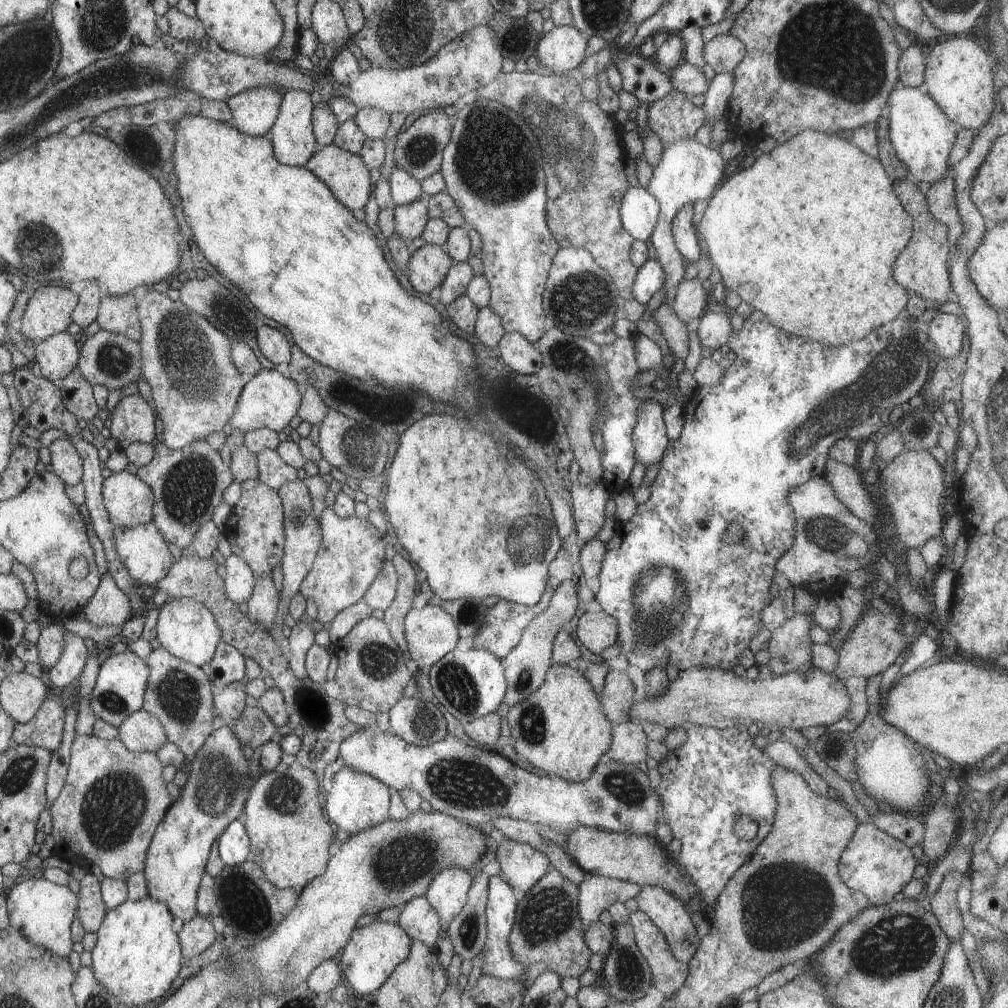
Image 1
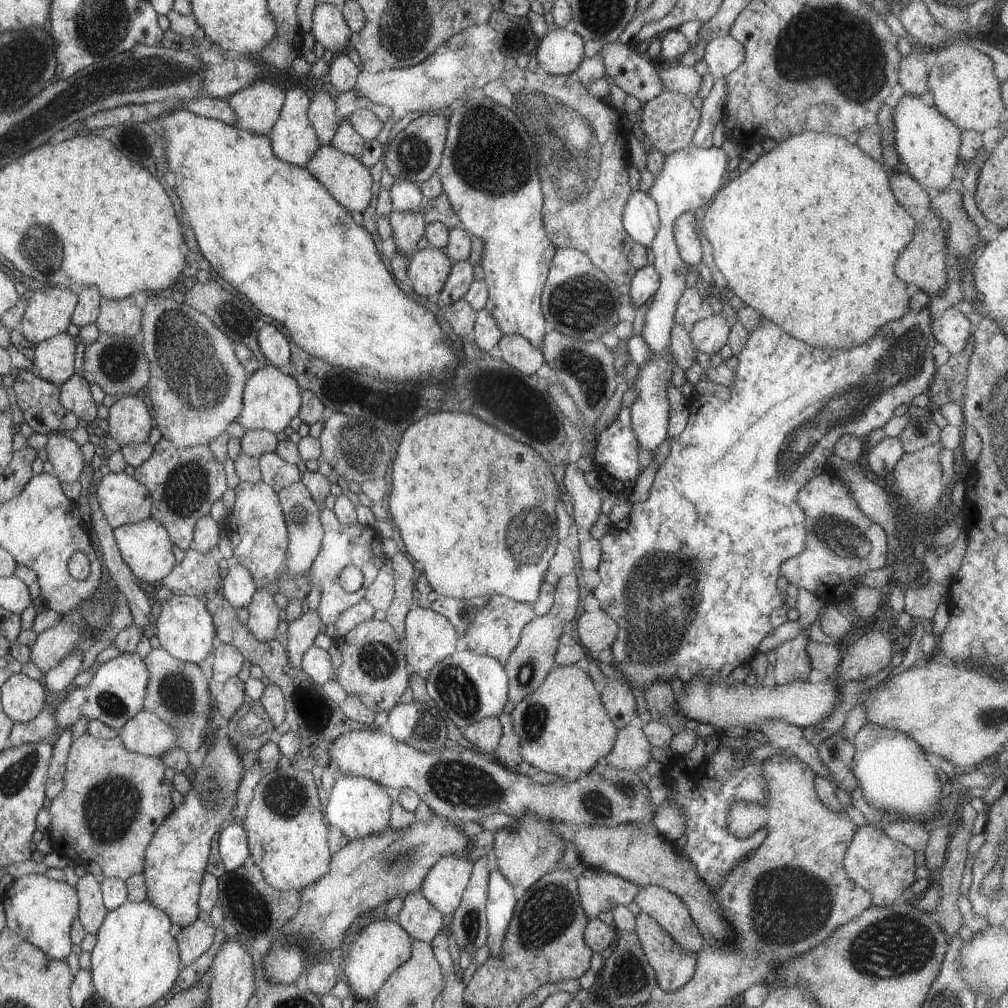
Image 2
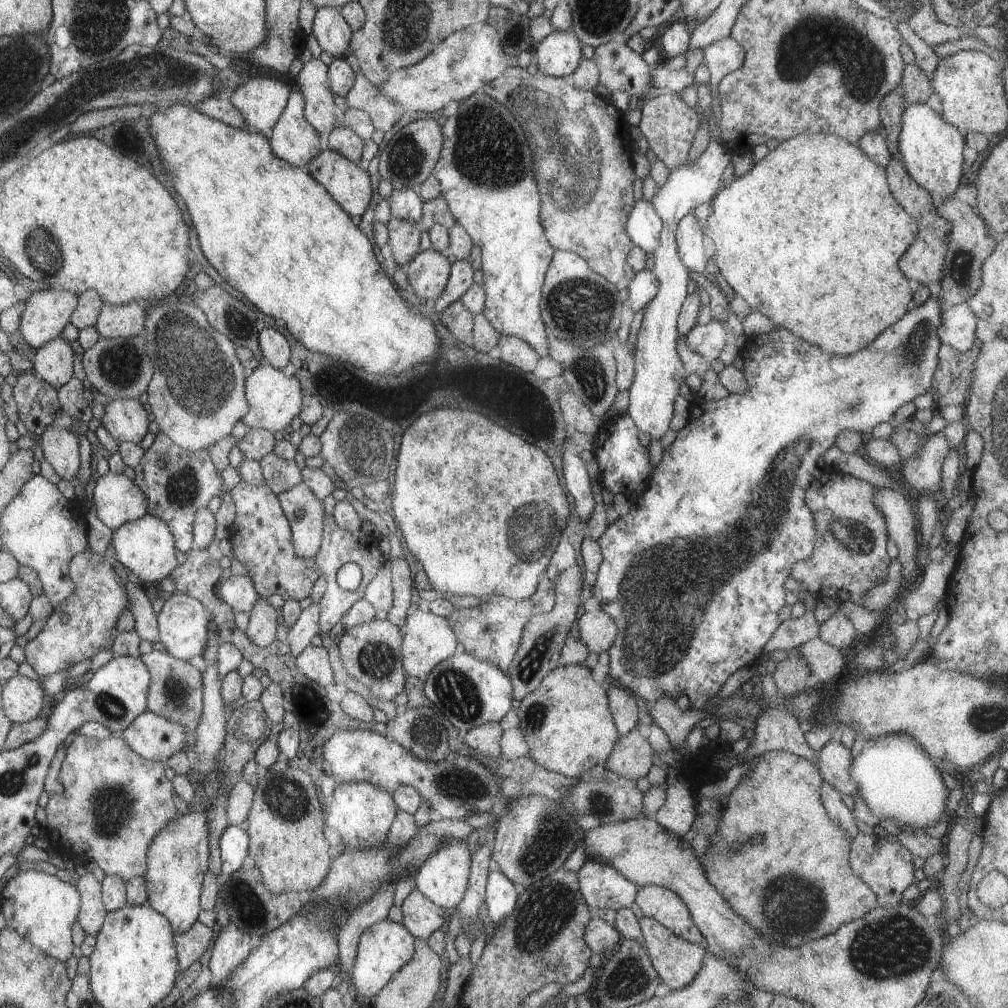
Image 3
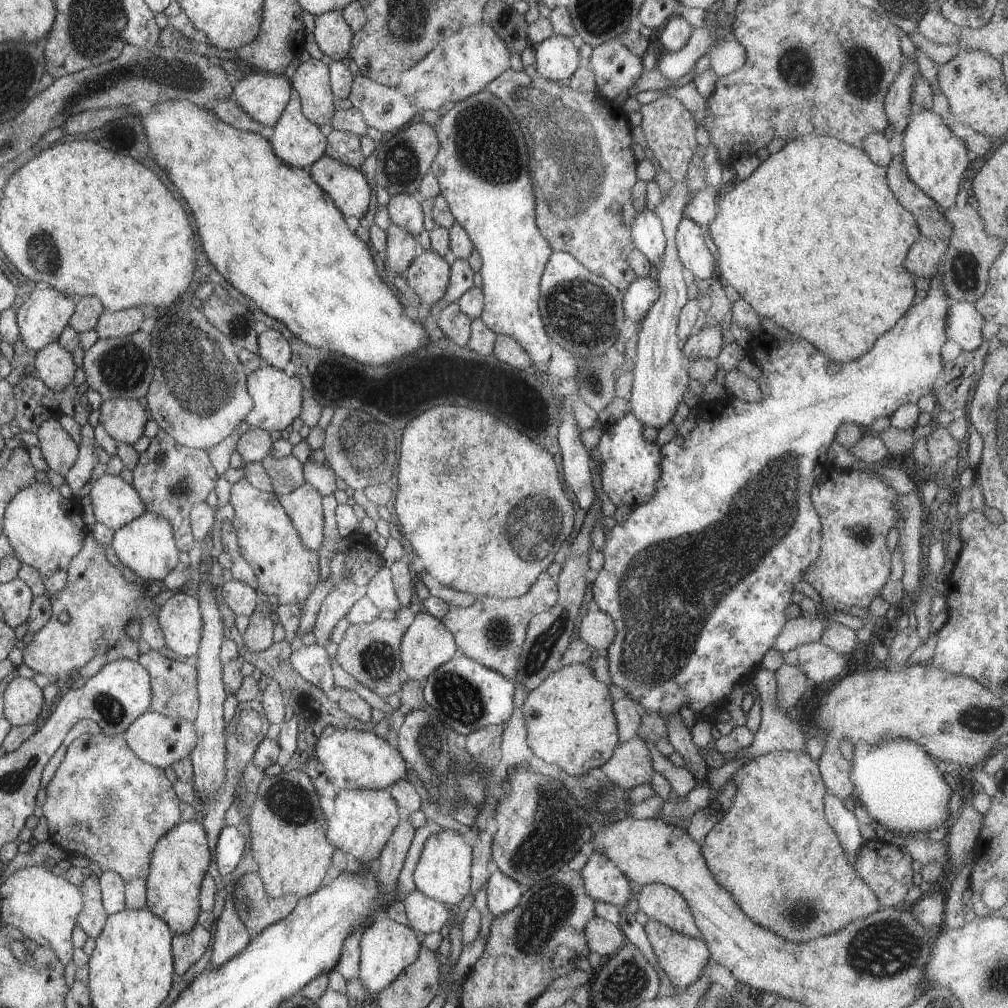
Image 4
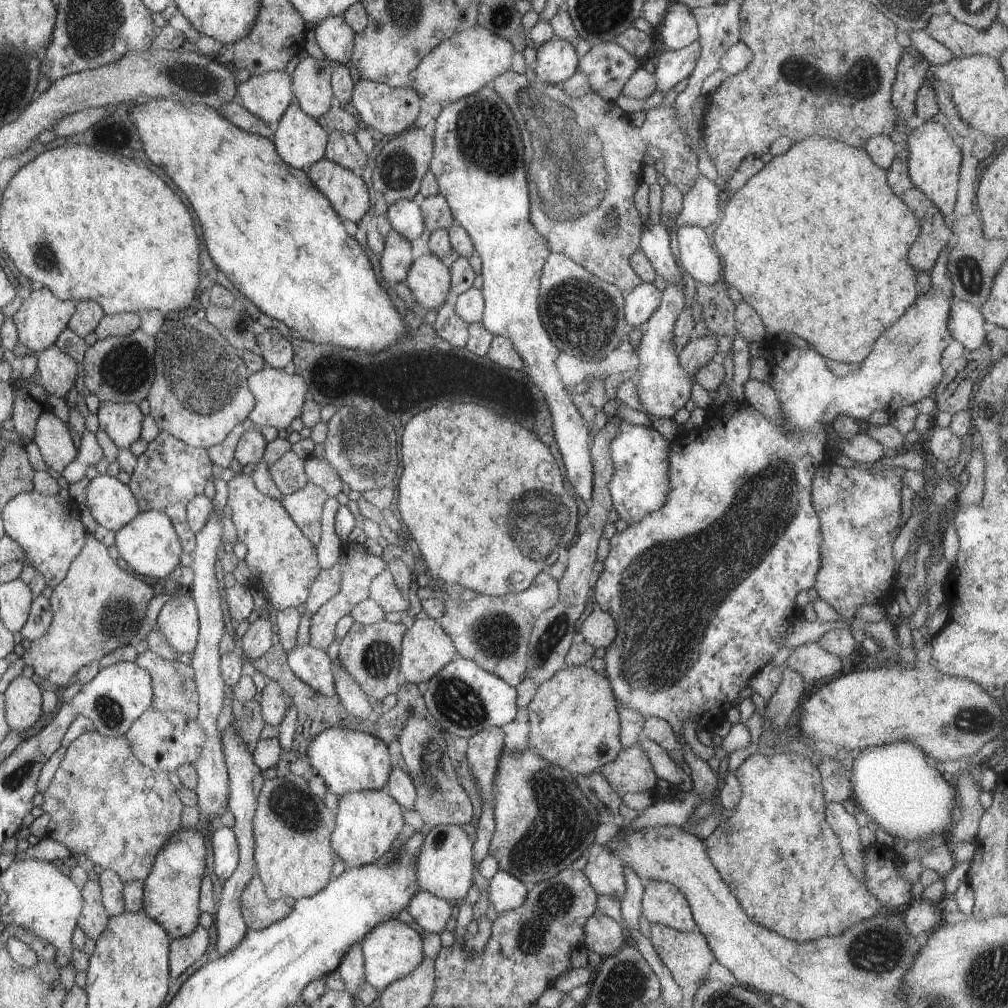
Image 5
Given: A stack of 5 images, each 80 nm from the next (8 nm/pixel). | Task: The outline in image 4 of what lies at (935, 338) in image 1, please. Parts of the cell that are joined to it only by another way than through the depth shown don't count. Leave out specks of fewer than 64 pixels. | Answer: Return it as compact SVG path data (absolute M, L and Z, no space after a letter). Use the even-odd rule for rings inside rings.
M951 302L945 324L948 340L957 343L962 351L972 352L982 344L984 318L972 303Z

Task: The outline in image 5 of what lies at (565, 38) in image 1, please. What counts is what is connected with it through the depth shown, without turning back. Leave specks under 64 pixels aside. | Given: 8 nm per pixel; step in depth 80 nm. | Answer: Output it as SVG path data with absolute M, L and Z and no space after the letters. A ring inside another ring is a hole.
M554 37L536 48L533 69L537 79L558 86L569 80L578 71L579 57L575 47L568 40Z

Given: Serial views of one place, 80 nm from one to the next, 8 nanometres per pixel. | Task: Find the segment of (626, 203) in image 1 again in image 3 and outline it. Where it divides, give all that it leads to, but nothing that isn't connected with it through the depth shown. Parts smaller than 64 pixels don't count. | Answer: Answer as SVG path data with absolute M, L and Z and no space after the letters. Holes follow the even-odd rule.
M643 198L636 200L626 222L626 232L635 246L652 253L660 245L660 232L664 222L651 202Z

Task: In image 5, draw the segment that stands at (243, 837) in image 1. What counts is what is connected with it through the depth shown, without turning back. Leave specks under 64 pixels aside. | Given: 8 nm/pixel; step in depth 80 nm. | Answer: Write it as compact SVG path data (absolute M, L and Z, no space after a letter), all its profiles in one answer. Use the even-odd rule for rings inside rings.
M217 825L211 831L209 839L214 850L214 874L224 884L239 864L238 838L233 828Z

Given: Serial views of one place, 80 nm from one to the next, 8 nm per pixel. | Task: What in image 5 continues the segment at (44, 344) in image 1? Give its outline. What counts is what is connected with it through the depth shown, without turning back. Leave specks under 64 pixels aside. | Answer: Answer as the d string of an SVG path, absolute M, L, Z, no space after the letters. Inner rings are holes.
M50 346L47 350L42 350L38 357L38 369L33 379L50 395L66 399L76 382L76 374L76 362L62 354L56 346Z

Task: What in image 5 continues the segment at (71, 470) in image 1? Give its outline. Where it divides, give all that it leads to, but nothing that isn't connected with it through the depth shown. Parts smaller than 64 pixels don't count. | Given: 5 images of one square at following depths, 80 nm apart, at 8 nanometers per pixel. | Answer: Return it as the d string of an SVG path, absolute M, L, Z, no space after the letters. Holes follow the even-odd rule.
M45 412L39 417L33 442L40 450L44 463L55 475L60 475L76 458L76 446L68 426L54 414Z

